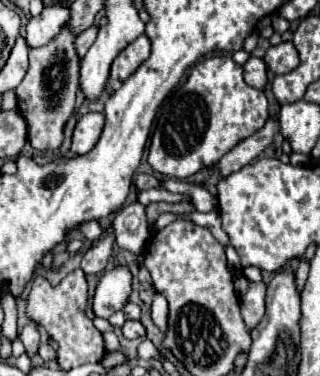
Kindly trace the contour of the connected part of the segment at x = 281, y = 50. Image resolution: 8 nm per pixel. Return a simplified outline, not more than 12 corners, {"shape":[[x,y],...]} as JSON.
{"shape":[[290,41],[270,47],[264,63],[276,75],[298,67],[300,57]]}

